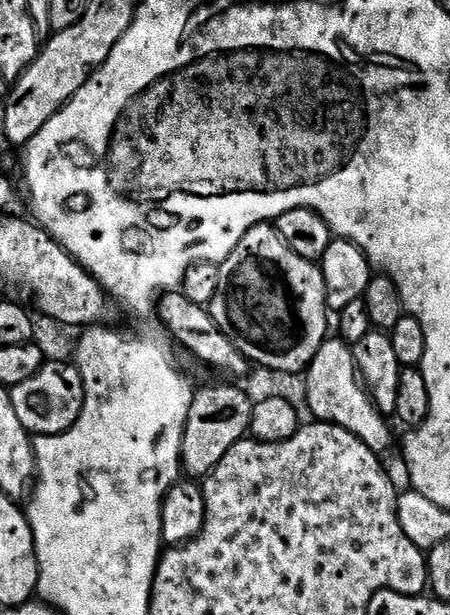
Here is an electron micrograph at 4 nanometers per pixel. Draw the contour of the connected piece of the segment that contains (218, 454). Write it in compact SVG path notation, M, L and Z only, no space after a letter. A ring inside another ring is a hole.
M204 386L192 396L190 416L184 425L180 460L193 479L200 480L212 473L222 456L234 448L251 431L254 398L236 386Z

